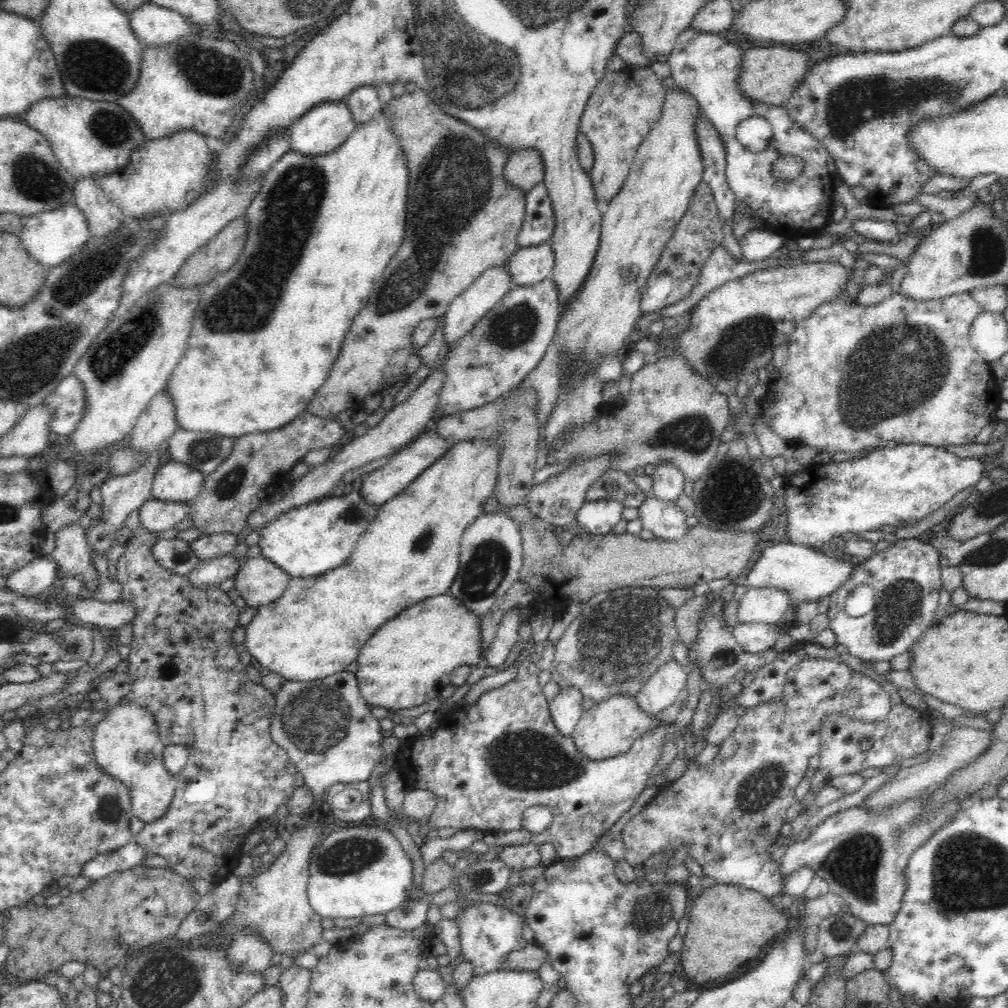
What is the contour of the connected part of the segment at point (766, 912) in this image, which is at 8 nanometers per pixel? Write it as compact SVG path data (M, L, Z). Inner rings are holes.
M717 882L703 889L686 912L690 924L683 937L684 946L678 953L683 976L697 983L708 982L734 972L748 961L756 958L762 961L767 954L762 948L789 932L785 915L776 910L767 896L742 885Z

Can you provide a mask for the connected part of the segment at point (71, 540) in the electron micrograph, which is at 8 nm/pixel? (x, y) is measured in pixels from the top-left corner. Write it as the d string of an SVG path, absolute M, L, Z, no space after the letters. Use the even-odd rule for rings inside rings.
M70 522L54 532L53 560L58 569L66 575L72 575L86 581L90 592L96 590L98 574L91 562L90 551L86 544L84 528L79 522Z

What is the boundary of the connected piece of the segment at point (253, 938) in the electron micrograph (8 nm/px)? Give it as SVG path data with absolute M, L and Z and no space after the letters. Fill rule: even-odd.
M238 932L226 952L233 974L240 972L262 974L271 966L271 958L274 954L267 942L255 932L252 934Z

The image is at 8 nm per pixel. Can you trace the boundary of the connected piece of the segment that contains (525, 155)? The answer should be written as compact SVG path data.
M530 148L511 152L504 164L502 177L508 185L527 193L544 178L544 165L540 153Z

